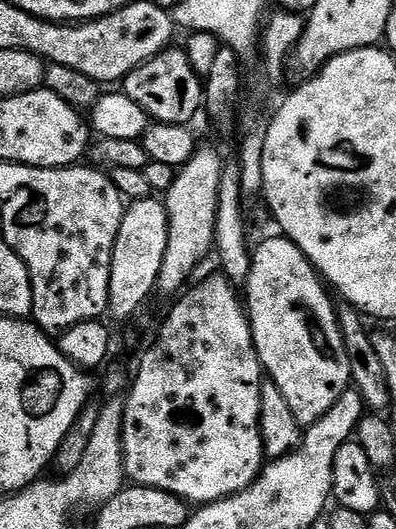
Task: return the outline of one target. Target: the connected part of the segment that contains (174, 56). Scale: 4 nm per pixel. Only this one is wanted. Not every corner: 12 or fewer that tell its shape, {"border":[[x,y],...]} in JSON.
{"border":[[169,47],[124,78],[122,91],[153,122],[188,125],[202,79]]}

